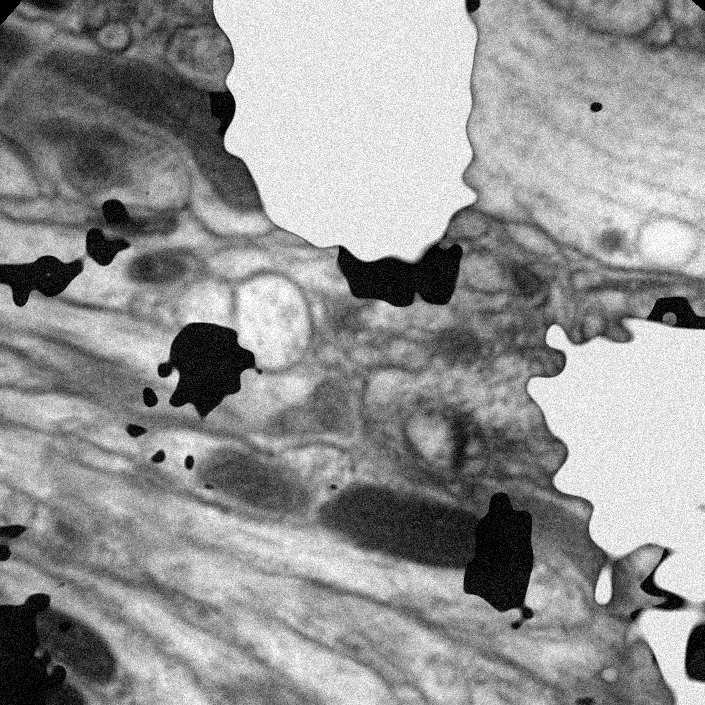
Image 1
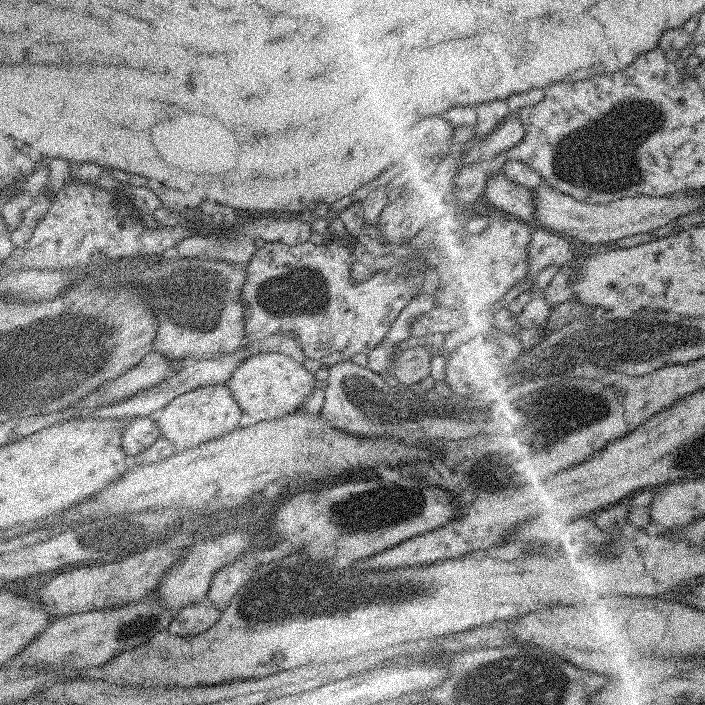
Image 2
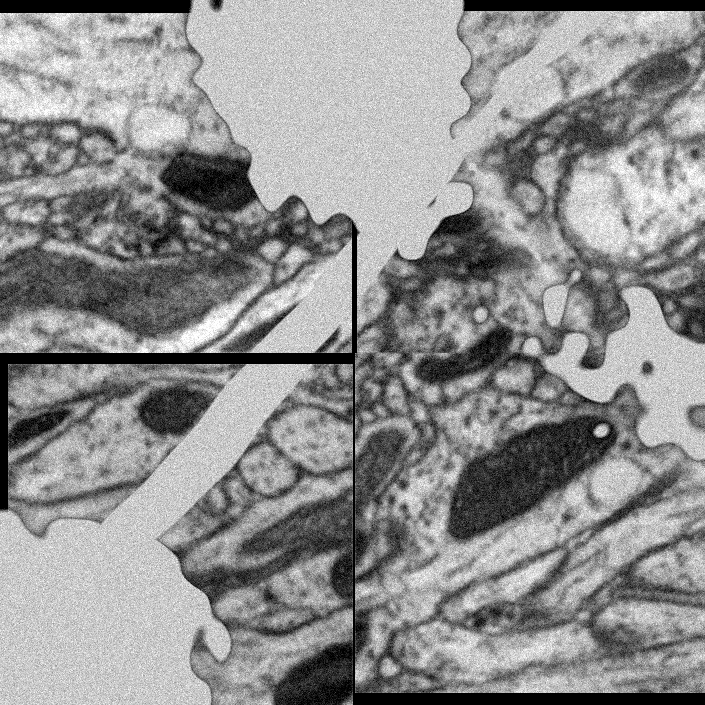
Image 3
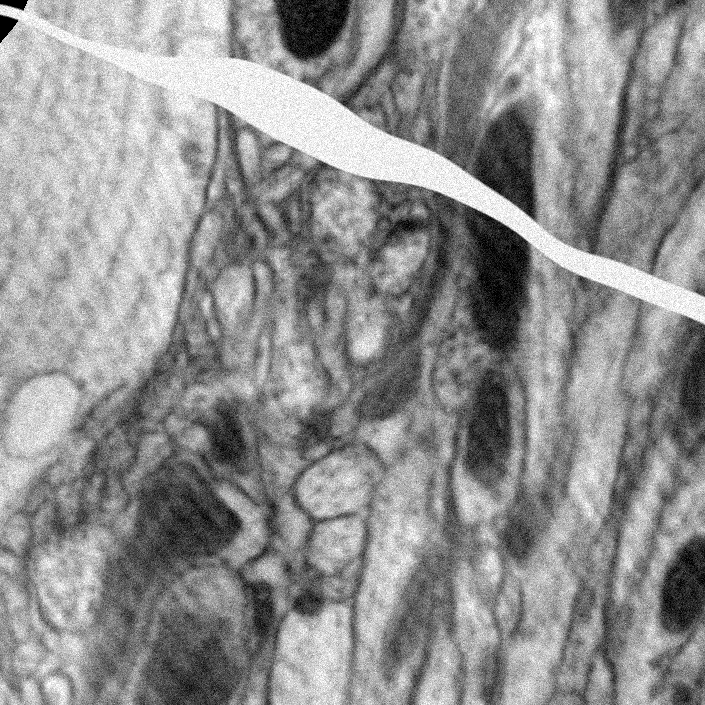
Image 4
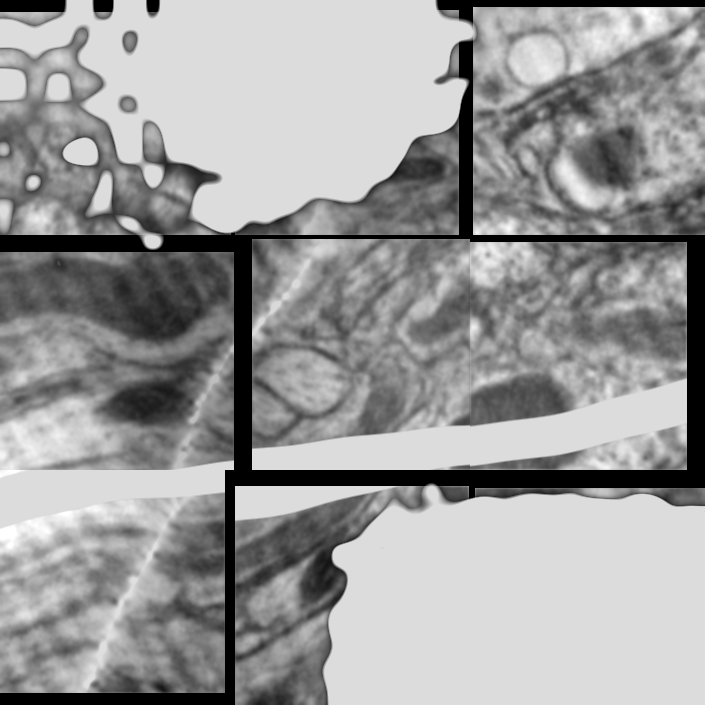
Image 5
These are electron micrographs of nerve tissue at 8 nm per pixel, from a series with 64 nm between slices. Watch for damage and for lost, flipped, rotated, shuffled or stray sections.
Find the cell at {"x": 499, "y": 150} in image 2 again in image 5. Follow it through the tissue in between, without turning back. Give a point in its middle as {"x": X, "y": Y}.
{"x": 542, "y": 137}

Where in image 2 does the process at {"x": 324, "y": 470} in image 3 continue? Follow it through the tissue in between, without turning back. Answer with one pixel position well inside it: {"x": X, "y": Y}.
{"x": 274, "y": 385}

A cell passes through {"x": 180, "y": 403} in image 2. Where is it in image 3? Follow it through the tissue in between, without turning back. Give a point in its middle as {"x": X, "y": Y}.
{"x": 266, "y": 470}

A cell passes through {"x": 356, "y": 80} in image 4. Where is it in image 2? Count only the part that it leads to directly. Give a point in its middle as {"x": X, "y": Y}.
{"x": 636, "y": 215}

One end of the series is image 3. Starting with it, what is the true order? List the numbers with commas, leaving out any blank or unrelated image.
3, 5, 1, 4, 2

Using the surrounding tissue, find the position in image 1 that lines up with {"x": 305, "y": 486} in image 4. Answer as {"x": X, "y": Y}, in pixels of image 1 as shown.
{"x": 281, "y": 283}

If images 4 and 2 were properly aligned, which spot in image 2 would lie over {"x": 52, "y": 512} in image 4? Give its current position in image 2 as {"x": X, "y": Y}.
{"x": 122, "y": 192}

